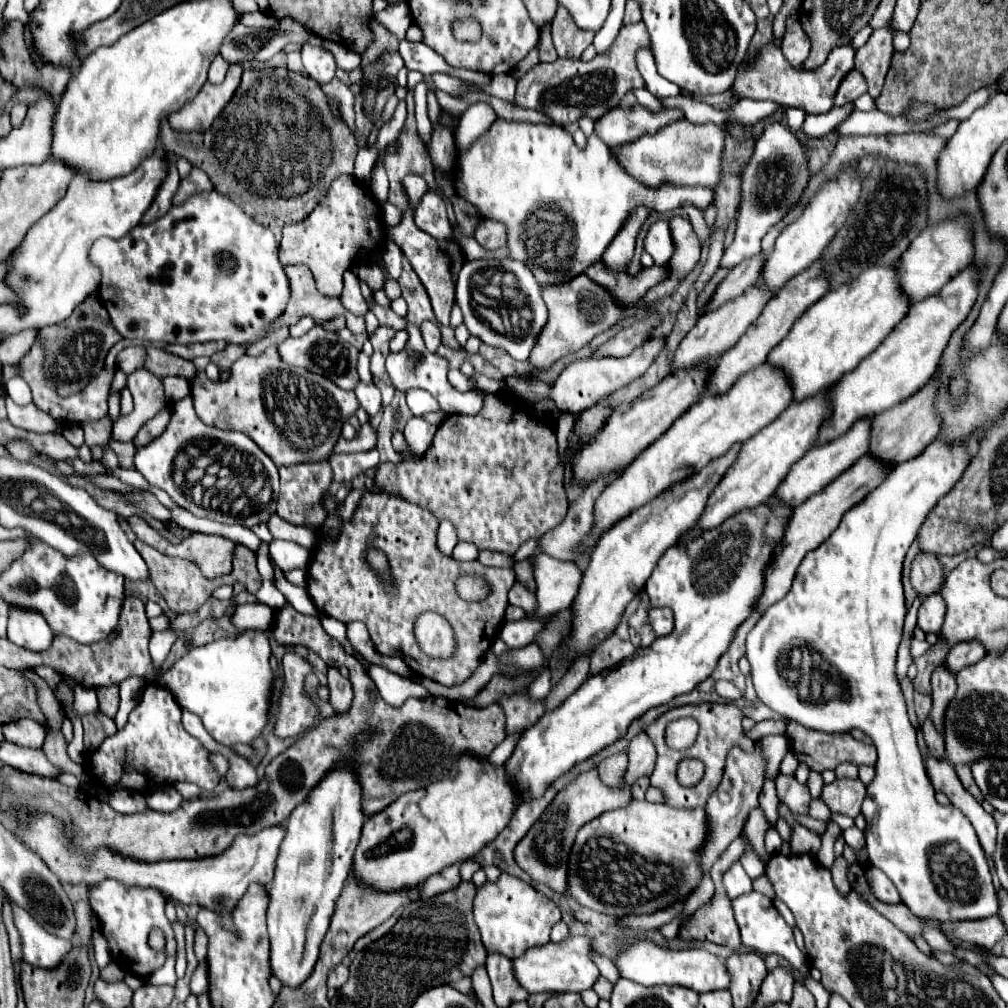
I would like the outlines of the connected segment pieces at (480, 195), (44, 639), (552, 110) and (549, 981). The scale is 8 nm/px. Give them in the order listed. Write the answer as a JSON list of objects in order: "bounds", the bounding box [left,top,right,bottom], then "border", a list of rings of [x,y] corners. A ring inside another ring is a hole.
[{"bounds":[457,119,715,289],"border":[[[497,119],[471,147],[457,153],[457,169],[457,195],[469,201],[481,217],[495,219],[507,227],[509,259],[525,263],[541,289],[567,283],[599,261],[633,207],[645,203],[655,211],[671,211],[683,203],[693,203],[707,209],[715,199],[709,187],[661,185],[653,189],[641,185],[611,159],[609,147],[597,133],[587,139],[585,149],[579,149],[571,133],[561,127],[509,123],[503,119]],[[535,209],[551,209],[551,227],[539,233],[537,251],[529,249],[523,239],[523,225],[527,225],[527,217]]]},{"bounds":[7,609,53,653],"border":[[[9,609],[9,627],[7,637],[17,647],[41,653],[49,649],[53,643],[51,627],[43,621],[43,617],[35,613],[23,613],[23,609]]]},{"bounds":[515,21,649,125],"border":[[[643,21],[621,27],[619,37],[615,39],[613,47],[605,55],[597,55],[593,61],[563,61],[557,59],[555,63],[539,63],[533,69],[529,69],[517,83],[515,103],[523,109],[535,109],[559,125],[575,123],[581,115],[597,117],[603,109],[601,93],[609,93],[609,109],[619,105],[619,99],[637,87],[645,87],[643,77],[639,77],[637,65],[635,65],[635,53],[639,47],[649,47],[647,41],[647,29],[643,27]]]},{"bounds":[513,937,597,993],"border":[[[567,937],[561,943],[545,943],[527,949],[521,957],[513,959],[513,975],[521,987],[529,993],[559,993],[559,991],[575,991],[581,993],[591,989],[597,981],[597,967],[589,959],[589,949],[593,941],[589,937]]]}]

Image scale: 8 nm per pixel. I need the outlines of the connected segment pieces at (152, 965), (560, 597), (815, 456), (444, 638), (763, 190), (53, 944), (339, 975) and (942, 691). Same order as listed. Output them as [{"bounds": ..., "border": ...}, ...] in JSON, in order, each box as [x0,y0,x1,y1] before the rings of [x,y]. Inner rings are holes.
[{"bounds":[89,881,175,979],"border":[[[101,881],[89,889],[89,903],[101,923],[101,933],[109,941],[113,959],[127,971],[137,977],[147,979],[155,969],[163,967],[169,955],[175,955],[175,935],[171,929],[171,921],[165,915],[165,897],[155,893],[153,889],[127,889],[127,885],[119,885],[117,881]],[[153,927],[163,929],[167,937],[165,953],[155,953],[147,945],[149,931]]]},{"bounds":[531,555,583,619],"border":[[[549,555],[535,559],[535,581],[537,581],[537,611],[531,619],[551,615],[569,609],[579,585],[583,581],[583,569],[573,561],[557,561]]]},{"bounds":[775,417,873,507],"border":[[[863,417],[861,421],[855,421],[845,435],[841,435],[835,441],[829,441],[829,443],[817,447],[817,449],[811,449],[801,461],[797,461],[793,465],[791,473],[787,475],[787,479],[779,485],[775,497],[779,501],[783,501],[785,505],[789,505],[789,507],[797,507],[805,499],[809,499],[811,495],[815,495],[823,487],[827,487],[827,483],[831,483],[835,477],[839,477],[843,471],[847,471],[859,457],[863,457],[869,451],[871,421],[873,421],[873,417]]]},{"bounds":[415,613,457,659],"border":[[[423,613],[423,617],[415,621],[415,641],[423,653],[427,653],[429,657],[435,657],[435,659],[437,657],[449,659],[457,651],[457,639],[455,639],[453,627],[449,625],[449,621],[445,617],[441,617],[437,613]]]},{"bounds":[721,123,809,269],"border":[[[769,123],[763,135],[755,141],[753,155],[749,163],[741,171],[741,215],[737,219],[737,233],[733,243],[725,249],[721,267],[733,269],[745,257],[753,257],[761,253],[763,235],[777,223],[781,217],[799,201],[801,189],[809,183],[807,171],[807,151],[805,147],[791,135],[791,131],[779,123]]]},{"bounds":[11,901,71,969],"border":[[[11,901],[13,923],[21,939],[23,961],[41,969],[57,969],[65,955],[71,951],[71,943],[47,933],[25,909]]]},{"bounds":[327,963,349,989],"border":[[[339,963],[339,965],[333,967],[333,971],[329,973],[329,981],[327,981],[327,985],[333,987],[333,989],[339,989],[339,987],[347,981],[347,977],[349,977],[349,969],[347,969],[343,963]]]},{"bounds":[931,663,955,731],"border":[[[943,663],[933,671],[933,709],[931,709],[931,719],[939,731],[943,731],[943,713],[947,709],[947,701],[955,697],[955,673]]]}]

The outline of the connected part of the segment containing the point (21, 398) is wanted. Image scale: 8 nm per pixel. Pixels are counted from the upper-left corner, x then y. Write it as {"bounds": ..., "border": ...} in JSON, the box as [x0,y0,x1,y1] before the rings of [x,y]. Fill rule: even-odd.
{"bounds":[7,377,31,405],"border":[[[13,377],[7,381],[7,393],[17,405],[29,405],[31,403],[31,389],[21,377]]]}

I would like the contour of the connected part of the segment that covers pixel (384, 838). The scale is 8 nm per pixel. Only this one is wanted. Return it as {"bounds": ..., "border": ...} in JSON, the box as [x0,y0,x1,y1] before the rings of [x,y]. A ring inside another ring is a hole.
{"bounds":[353,753,519,891],"border":[[[463,753],[457,761],[457,775],[453,779],[409,791],[383,813],[367,819],[365,833],[359,839],[353,859],[355,875],[365,887],[381,891],[415,887],[455,861],[473,859],[507,827],[517,805],[519,795],[503,767],[487,765],[487,761],[483,765],[479,757]],[[401,829],[409,829],[411,839],[405,847],[395,849],[391,841]]]}

